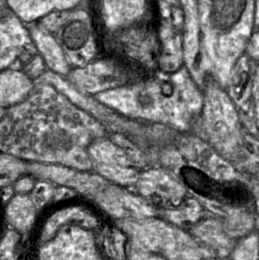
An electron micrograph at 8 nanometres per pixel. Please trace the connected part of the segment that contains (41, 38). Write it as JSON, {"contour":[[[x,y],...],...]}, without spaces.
{"contour":[[[36,23],[27,26],[33,43],[45,61],[46,68],[62,77],[67,77],[72,66],[69,64],[54,34],[42,31]]]}

